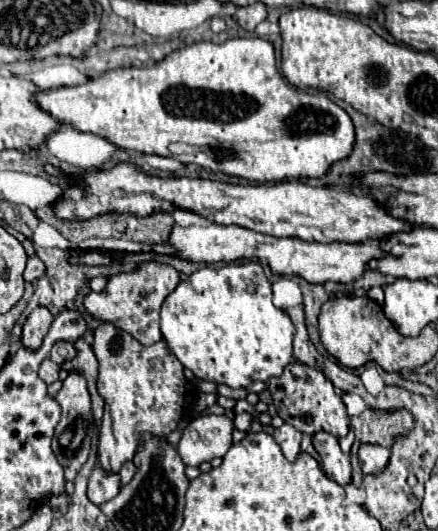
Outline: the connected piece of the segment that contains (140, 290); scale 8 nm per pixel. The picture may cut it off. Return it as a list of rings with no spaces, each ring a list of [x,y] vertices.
[[[146,261],[130,273],[110,275],[106,289],[102,293],[90,291],[84,297],[84,309],[96,319],[112,323],[114,327],[128,331],[142,345],[152,345],[162,339],[160,325],[158,325],[160,305],[166,299],[166,295],[170,295],[176,289],[178,283],[180,283],[180,275],[174,267],[166,263],[158,263],[158,261]]]

